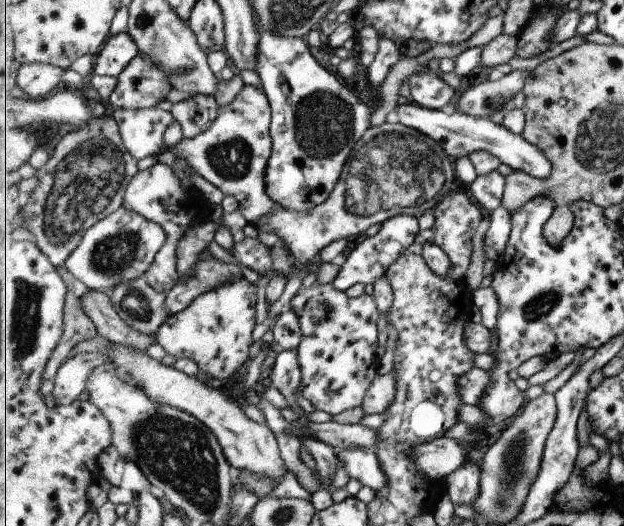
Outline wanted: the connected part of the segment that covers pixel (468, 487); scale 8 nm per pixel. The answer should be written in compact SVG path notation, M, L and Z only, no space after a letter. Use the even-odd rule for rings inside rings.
M468 459L465 466L448 475L447 492L455 506L464 504L471 507L473 502L477 502L481 492L481 467L474 460Z

